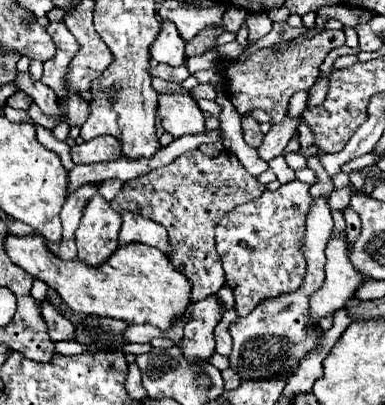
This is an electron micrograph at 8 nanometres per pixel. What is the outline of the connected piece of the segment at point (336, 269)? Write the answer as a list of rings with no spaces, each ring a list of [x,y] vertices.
[[[343,231],[337,237],[331,237],[327,243],[327,249],[325,249],[327,279],[325,279],[323,287],[311,295],[311,317],[315,321],[319,321],[327,313],[335,313],[335,311],[343,309],[345,301],[353,297],[355,289],[365,279],[349,263],[345,251],[347,251],[347,233]]]

